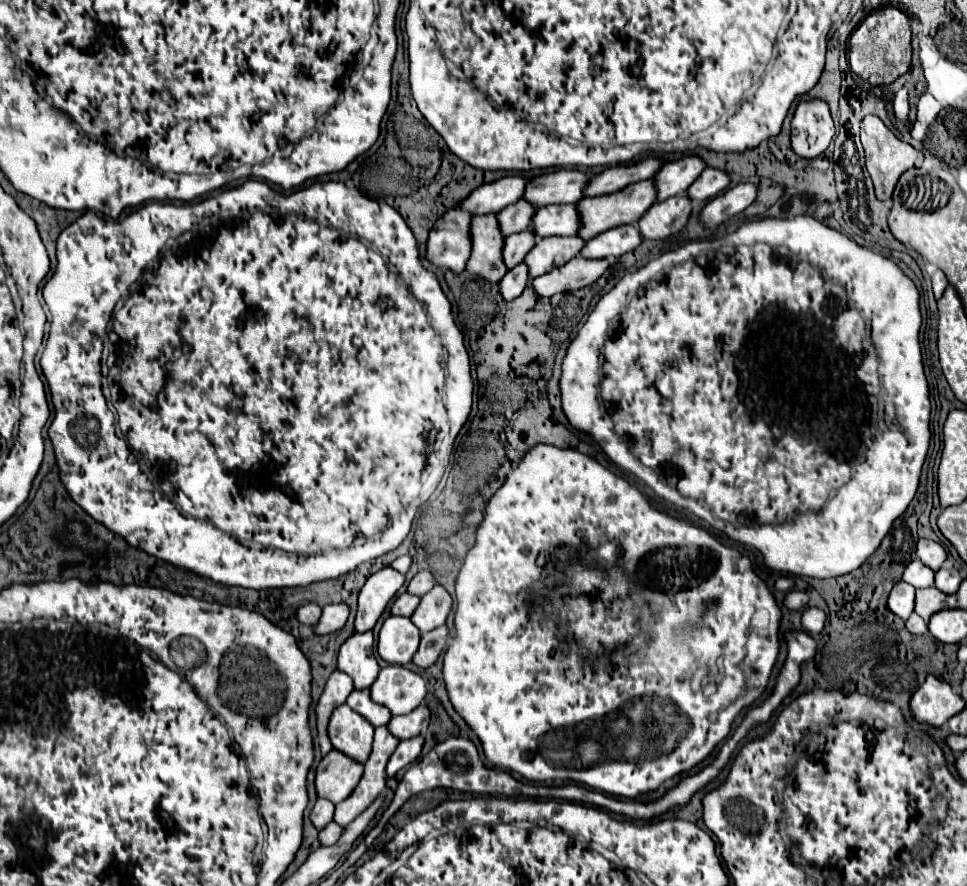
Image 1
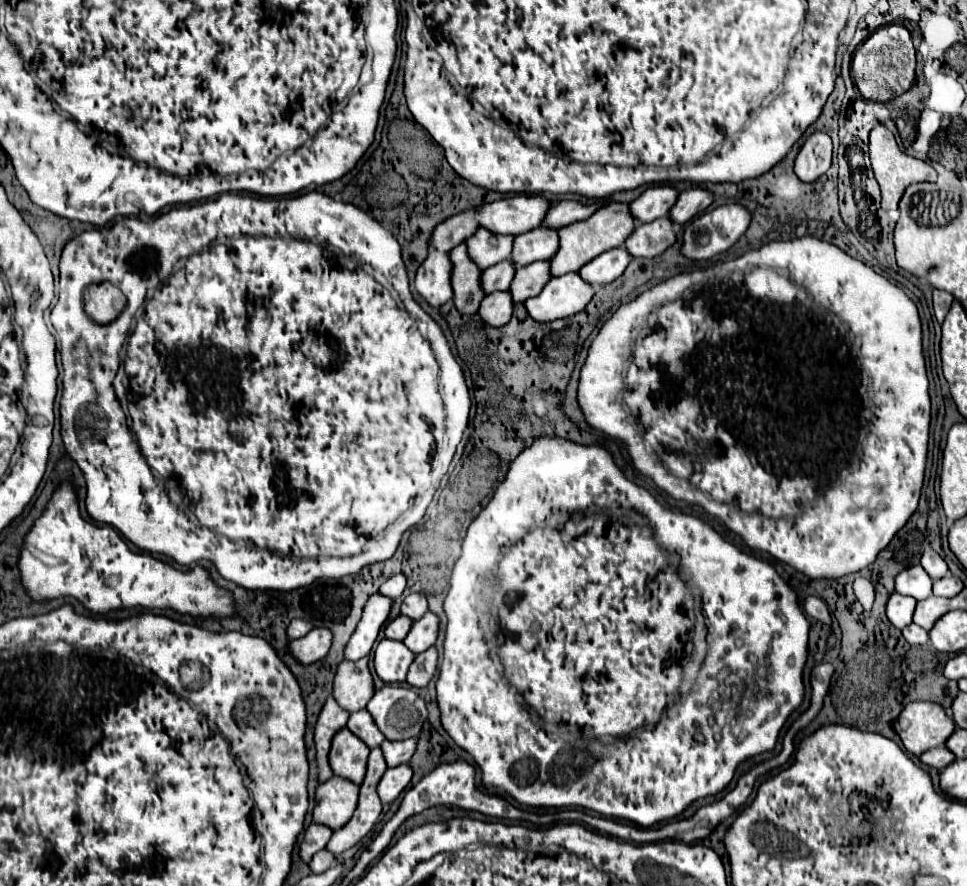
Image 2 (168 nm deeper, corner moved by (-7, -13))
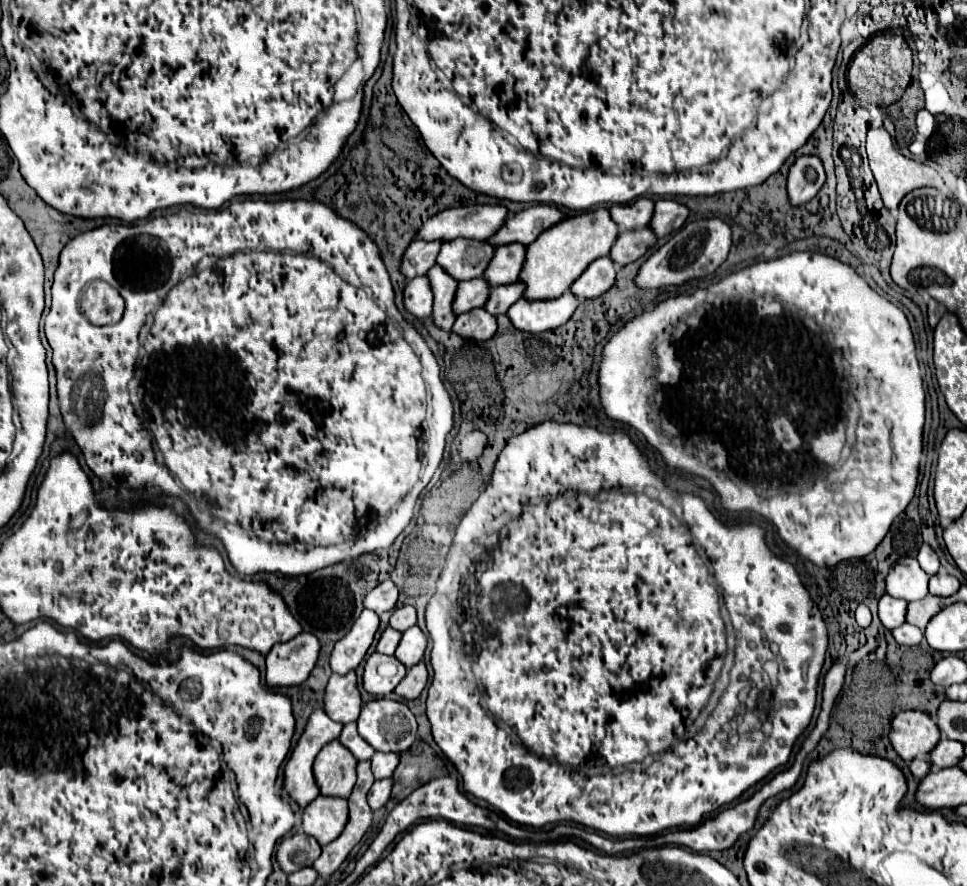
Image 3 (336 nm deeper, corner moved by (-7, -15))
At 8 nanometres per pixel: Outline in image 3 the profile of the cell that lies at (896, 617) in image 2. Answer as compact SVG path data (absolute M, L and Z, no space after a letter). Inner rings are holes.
M883 595L879 599L879 619L885 629L895 629L901 623L905 623L907 613L907 601L895 599L891 595Z

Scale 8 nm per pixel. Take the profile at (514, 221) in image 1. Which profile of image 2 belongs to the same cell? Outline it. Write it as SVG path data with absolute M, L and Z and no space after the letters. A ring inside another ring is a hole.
M477 229L473 237L467 239L469 257L481 267L487 269L499 261L509 259L511 247L513 247L513 235L499 235L489 229Z

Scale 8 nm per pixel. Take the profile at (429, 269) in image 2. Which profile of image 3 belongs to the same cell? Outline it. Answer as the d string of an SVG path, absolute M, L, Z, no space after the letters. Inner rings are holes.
M425 275L413 279L405 285L403 305L417 319L425 319L425 317L431 315L433 293L431 293L431 287L429 287L429 279Z

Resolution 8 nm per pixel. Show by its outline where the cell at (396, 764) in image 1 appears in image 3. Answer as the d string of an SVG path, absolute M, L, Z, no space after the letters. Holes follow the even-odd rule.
M381 779L381 781L375 781L373 787L369 789L367 793L367 803L373 811L381 809L387 801L389 801L389 795L391 795L391 789L393 789L393 779Z

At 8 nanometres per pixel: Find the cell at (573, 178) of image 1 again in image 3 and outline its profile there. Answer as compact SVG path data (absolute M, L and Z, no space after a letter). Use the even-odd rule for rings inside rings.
M469 205L469 207L453 207L445 209L421 225L415 239L421 241L451 241L457 237L485 241L499 227L503 227L507 219L505 207L491 205Z

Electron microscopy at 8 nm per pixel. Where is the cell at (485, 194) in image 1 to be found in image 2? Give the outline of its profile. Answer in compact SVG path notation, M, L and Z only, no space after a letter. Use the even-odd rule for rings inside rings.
M463 211L459 215L453 215L445 219L437 229L433 231L431 245L439 251L449 251L457 247L463 239L469 239L479 229L479 217L475 211Z

